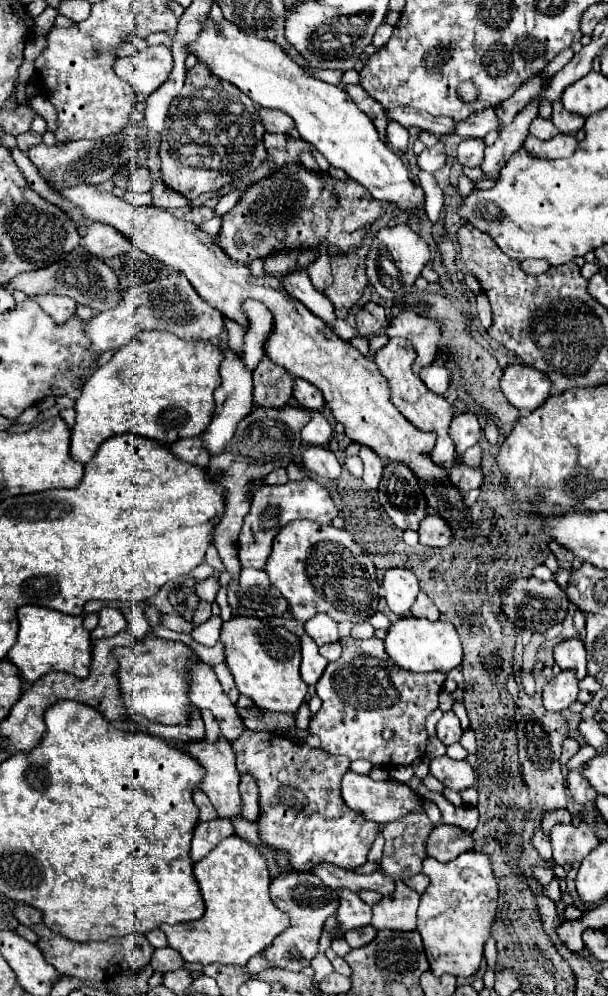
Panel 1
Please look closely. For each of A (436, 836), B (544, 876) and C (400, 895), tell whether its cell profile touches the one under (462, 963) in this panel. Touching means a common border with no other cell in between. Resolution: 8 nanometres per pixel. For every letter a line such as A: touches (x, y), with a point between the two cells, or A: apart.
A: touches (450, 859)
B: apart
C: touches (416, 912)

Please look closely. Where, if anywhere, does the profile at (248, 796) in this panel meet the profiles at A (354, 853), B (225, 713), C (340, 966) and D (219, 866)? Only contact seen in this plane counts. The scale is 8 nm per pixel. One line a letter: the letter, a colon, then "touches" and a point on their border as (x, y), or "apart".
A: touches (258, 792)
B: apart
C: apart
D: apart

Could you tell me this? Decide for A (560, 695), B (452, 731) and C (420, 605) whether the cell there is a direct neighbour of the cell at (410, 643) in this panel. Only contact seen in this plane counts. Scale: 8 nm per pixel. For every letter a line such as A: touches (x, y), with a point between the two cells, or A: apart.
A: apart
B: apart
C: touches (424, 618)

